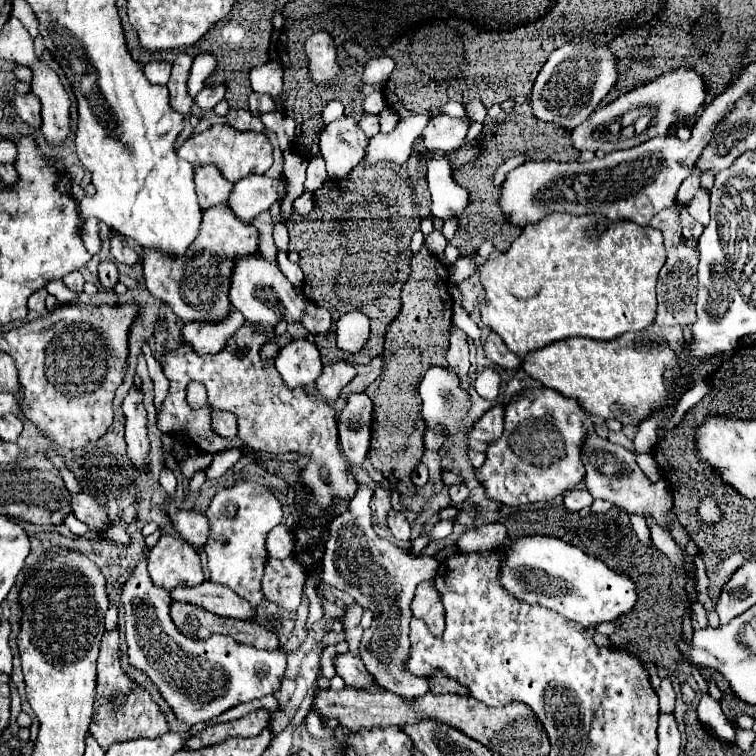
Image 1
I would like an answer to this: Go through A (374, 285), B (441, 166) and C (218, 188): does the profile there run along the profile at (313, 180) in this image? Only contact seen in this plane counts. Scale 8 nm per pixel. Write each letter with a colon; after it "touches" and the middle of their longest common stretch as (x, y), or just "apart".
A: touches (321, 185)
B: apart
C: apart

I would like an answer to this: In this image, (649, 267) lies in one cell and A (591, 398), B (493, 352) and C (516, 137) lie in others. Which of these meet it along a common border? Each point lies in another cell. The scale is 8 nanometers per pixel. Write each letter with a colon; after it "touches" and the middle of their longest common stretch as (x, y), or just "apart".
A: touches (582, 336)
B: touches (506, 344)
C: touches (511, 243)

